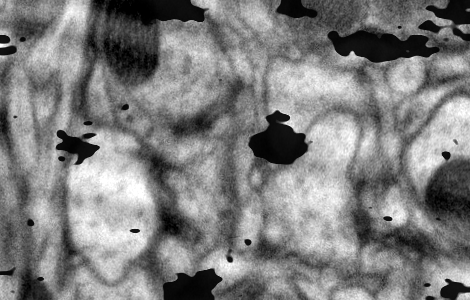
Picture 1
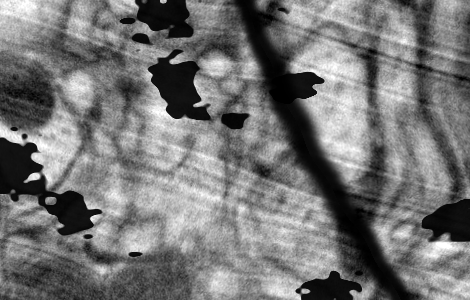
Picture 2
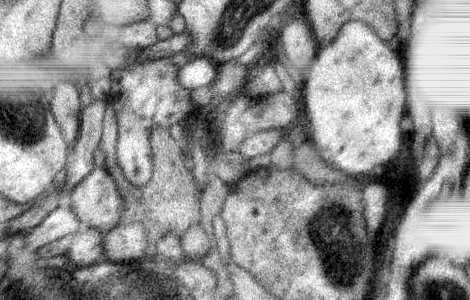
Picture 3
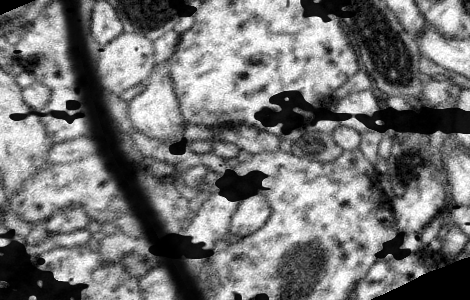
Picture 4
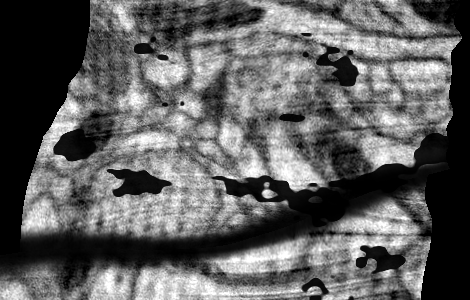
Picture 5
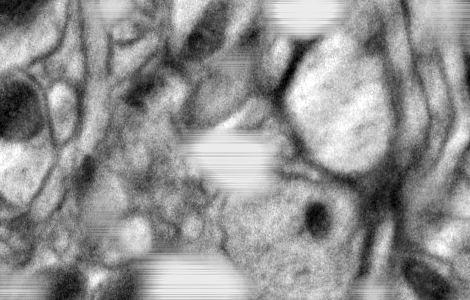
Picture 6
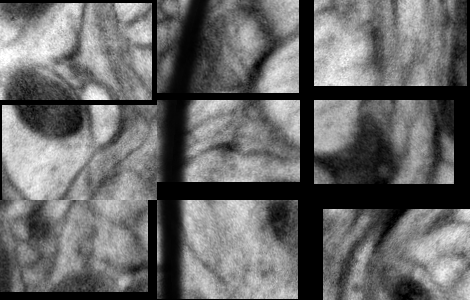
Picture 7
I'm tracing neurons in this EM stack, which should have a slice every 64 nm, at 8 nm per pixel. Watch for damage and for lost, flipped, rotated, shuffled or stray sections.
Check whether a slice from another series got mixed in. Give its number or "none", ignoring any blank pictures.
4

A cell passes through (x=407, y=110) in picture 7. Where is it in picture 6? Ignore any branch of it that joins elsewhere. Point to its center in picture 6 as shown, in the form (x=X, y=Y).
(x=435, y=86)

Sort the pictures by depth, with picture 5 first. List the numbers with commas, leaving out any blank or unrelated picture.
5, 6, 7, 3, 2, 1

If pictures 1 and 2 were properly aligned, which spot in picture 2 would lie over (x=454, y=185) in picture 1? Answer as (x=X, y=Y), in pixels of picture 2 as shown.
(x=23, y=106)

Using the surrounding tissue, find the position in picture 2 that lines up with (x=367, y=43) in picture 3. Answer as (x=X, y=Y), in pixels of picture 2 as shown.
(x=329, y=50)

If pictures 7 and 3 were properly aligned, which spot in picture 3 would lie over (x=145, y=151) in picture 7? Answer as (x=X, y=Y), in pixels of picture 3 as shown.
(x=107, y=141)

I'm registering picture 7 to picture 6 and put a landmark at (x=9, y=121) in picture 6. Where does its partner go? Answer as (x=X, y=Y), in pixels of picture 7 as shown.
(x=48, y=118)

